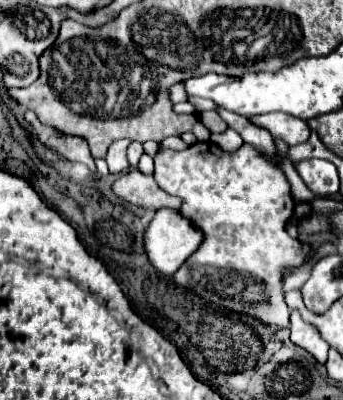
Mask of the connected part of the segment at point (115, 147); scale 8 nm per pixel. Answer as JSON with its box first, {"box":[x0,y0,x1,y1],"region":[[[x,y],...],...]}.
{"box":[105,139,131,175],"region":[[[119,139],[119,141],[113,141],[111,143],[105,161],[107,161],[109,171],[113,175],[119,175],[119,173],[123,173],[123,171],[129,169],[129,163],[127,163],[127,157],[125,157],[125,151],[127,151],[127,145],[129,143],[131,143],[129,139]]]}

